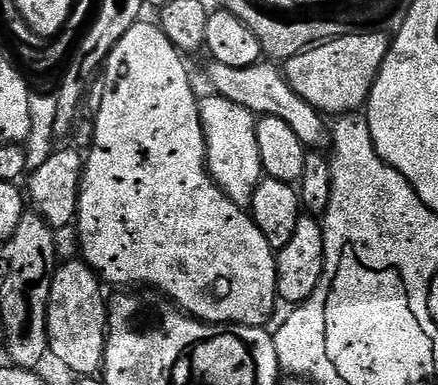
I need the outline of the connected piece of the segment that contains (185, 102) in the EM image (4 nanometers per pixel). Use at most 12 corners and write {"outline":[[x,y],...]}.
{"outline":[[184,55],[107,57],[77,229],[104,283],[263,326],[276,251],[207,171]]}

